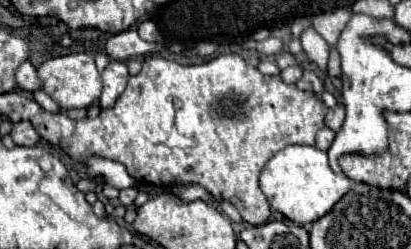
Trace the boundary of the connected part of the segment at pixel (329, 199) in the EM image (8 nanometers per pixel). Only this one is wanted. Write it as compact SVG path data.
M289 145L269 159L259 177L261 191L269 205L295 223L313 223L333 209L333 205L349 191L351 179L335 175L327 163L327 153L309 145Z

